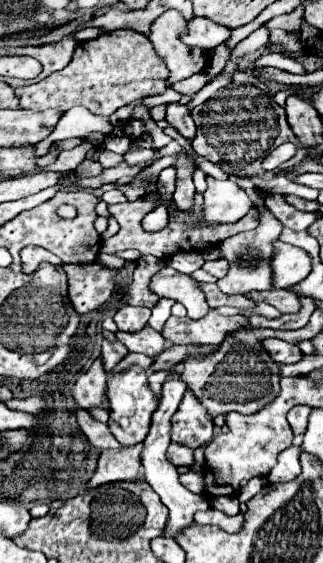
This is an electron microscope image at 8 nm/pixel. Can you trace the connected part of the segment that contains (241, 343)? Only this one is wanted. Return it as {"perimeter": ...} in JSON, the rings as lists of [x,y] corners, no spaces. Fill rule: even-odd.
{"perimeter":[[[249,330],[249,332],[237,332],[235,336],[229,336],[223,344],[219,344],[219,352],[211,358],[203,360],[189,360],[183,368],[185,374],[185,386],[193,394],[197,394],[197,400],[209,410],[209,420],[213,422],[219,414],[227,412],[239,412],[239,414],[253,414],[265,408],[277,394],[279,394],[279,366],[267,358],[267,352],[261,352],[261,342],[265,338],[273,336],[271,330]]]}

